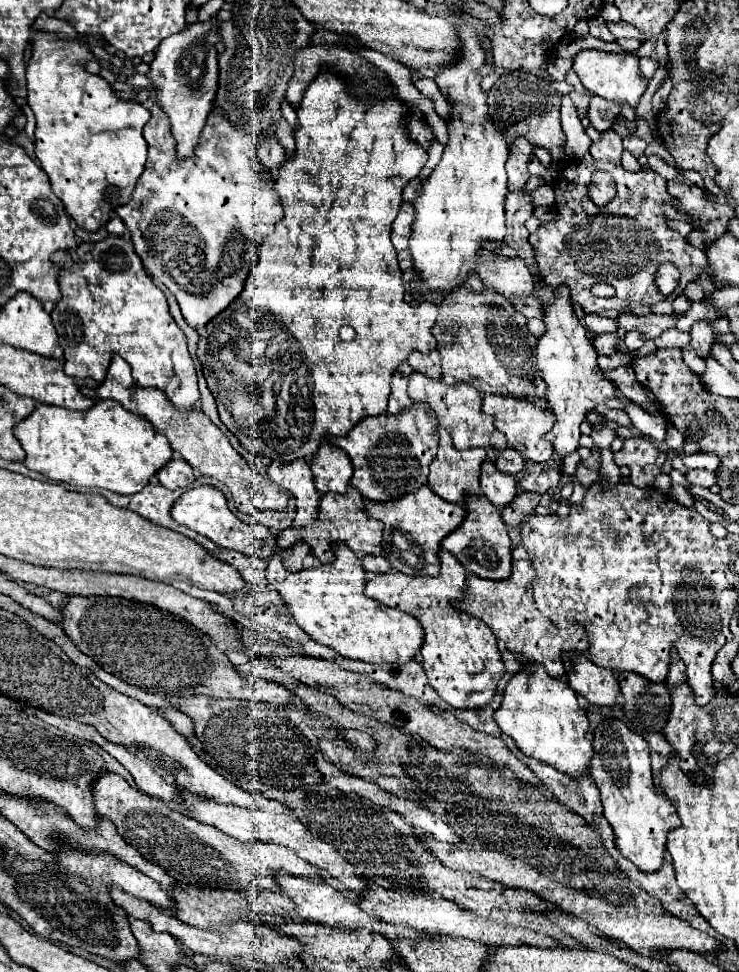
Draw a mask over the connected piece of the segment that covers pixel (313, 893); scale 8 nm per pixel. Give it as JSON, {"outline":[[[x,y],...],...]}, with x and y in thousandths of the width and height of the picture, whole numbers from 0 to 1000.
{"outline":[[[369,897],[369,901],[375,903],[380,916],[386,922],[391,922],[399,928],[399,940],[410,947],[426,947],[434,951],[467,951],[472,955],[488,955],[491,953],[491,936],[486,934],[486,930],[475,924],[470,924],[467,920],[461,920],[459,916],[448,914],[440,907],[418,907],[413,903],[396,901],[391,897]]]}

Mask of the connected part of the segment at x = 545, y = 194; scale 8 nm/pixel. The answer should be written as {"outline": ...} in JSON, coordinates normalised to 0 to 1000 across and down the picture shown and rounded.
{"outline":[[[744,190],[731,191],[719,198],[719,202],[725,212],[747,213],[751,207],[751,199]]]}

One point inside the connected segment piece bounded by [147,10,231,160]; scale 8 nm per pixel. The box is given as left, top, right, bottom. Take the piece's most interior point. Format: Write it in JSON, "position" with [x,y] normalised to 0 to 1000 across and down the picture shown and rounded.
{"position":[249,74]}

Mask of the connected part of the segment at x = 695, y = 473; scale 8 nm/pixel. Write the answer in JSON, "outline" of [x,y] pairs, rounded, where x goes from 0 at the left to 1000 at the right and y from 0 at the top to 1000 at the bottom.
{"outline":[[[932,484],[932,488],[927,492],[930,492],[930,496],[951,500],[951,502],[962,502],[970,496],[970,488],[957,486],[957,484]]]}

